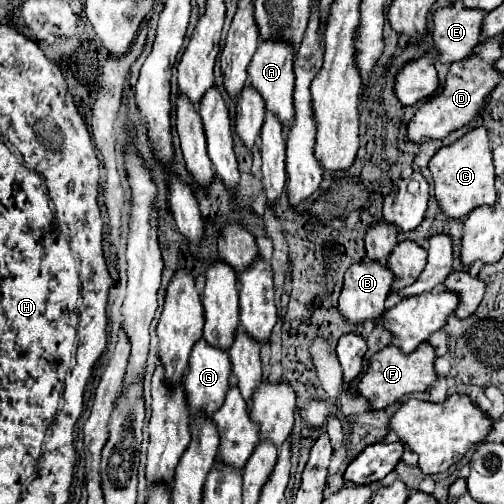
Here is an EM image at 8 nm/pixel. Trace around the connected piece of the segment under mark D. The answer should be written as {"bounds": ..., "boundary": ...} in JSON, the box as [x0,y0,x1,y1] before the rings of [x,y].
{"bounds":[406,38,502,144],"boundary":[[[492,38],[492,40],[484,40],[482,44],[478,44],[476,52],[472,52],[472,56],[468,56],[468,60],[454,62],[450,66],[450,72],[448,72],[440,92],[434,94],[428,102],[424,102],[416,110],[416,114],[406,122],[406,138],[408,138],[408,142],[420,144],[424,140],[442,140],[452,130],[462,128],[464,124],[474,120],[480,114],[486,96],[494,90],[494,86],[502,78],[502,74],[496,72],[490,66],[500,56],[502,56],[502,52],[500,52],[500,38]]]}

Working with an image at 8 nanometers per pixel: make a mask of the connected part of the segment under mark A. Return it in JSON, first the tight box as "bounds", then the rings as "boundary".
{"bounds":[248,40,294,128],"boundary":[[[266,40],[258,44],[256,54],[252,56],[252,62],[248,66],[248,78],[250,84],[260,92],[260,96],[266,102],[266,110],[274,112],[282,124],[288,128],[294,118],[294,104],[292,104],[292,92],[294,92],[294,72],[292,72],[292,60],[294,60],[294,48],[288,48],[288,44],[280,44],[274,40]]]}

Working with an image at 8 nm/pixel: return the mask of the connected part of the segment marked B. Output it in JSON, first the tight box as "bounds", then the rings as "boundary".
{"bounds":[340,262,394,324],"boundary":[[[356,262],[346,270],[344,276],[344,288],[340,294],[340,312],[346,320],[352,324],[376,320],[384,312],[384,300],[388,298],[390,284],[394,280],[394,274],[384,262]]]}

